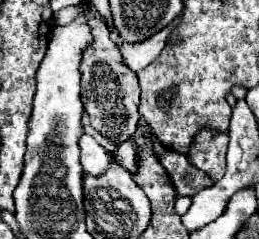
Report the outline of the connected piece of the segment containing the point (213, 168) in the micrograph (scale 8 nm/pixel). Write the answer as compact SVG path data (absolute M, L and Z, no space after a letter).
M201 129L197 139L189 151L189 161L201 171L209 173L213 181L219 181L225 173L225 153L227 153L227 133L217 133L209 129Z

